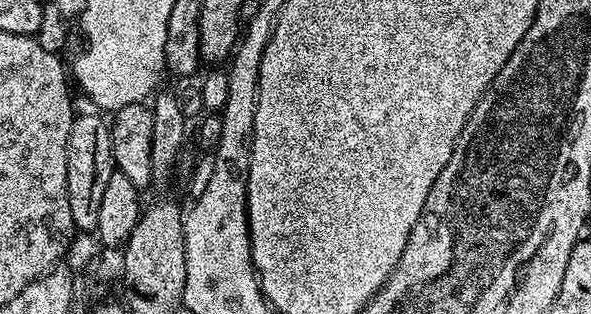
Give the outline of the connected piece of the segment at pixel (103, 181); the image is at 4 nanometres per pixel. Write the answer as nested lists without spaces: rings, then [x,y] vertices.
[[[94,112],[76,116],[69,131],[67,144],[67,194],[69,211],[73,215],[76,230],[94,231],[97,215],[101,211],[101,195],[109,184],[109,175],[116,172],[113,151],[111,150],[111,131],[106,120],[102,121]]]

